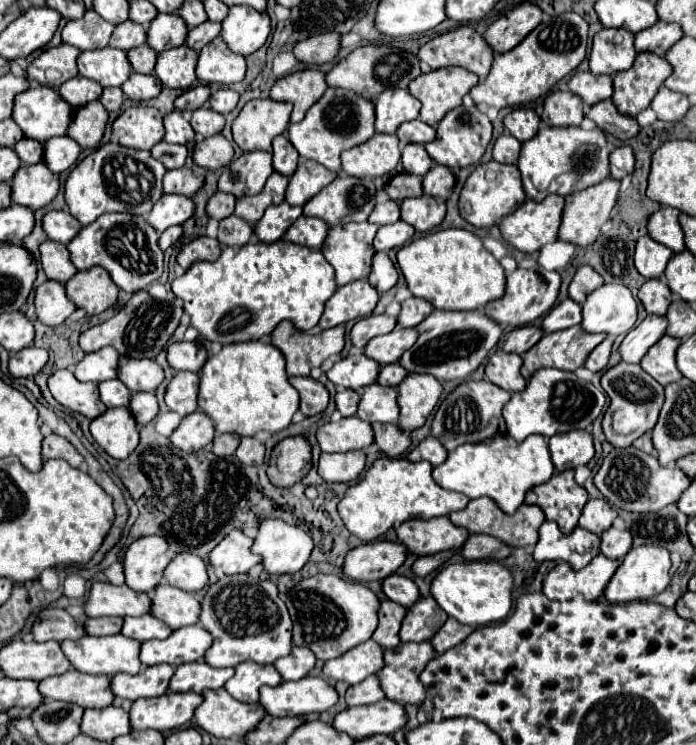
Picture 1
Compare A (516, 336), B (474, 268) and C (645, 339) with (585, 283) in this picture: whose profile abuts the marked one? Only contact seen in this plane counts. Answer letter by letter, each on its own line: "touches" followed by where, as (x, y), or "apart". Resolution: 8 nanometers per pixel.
A: apart
B: apart
C: apart

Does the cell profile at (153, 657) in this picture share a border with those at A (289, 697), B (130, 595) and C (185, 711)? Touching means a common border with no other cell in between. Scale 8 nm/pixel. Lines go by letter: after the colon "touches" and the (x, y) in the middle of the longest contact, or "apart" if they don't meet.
A: apart
B: apart
C: apart

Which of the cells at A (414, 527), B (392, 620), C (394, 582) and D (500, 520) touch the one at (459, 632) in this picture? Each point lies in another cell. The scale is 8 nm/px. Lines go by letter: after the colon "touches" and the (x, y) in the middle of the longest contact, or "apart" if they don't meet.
A: apart
B: apart
C: apart
D: apart

